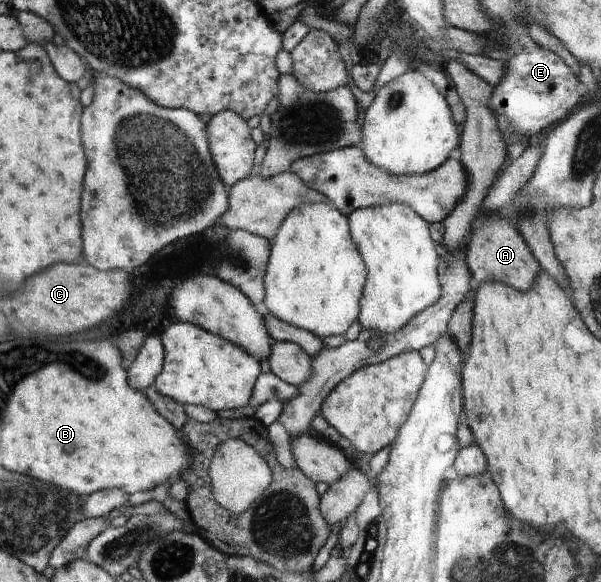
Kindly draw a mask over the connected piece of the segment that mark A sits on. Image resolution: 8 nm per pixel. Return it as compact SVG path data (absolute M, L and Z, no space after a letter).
M495 214L477 218L477 224L471 231L463 252L475 286L479 286L484 281L499 281L514 289L526 291L541 271L538 260L533 256L512 221L508 218L499 218Z

